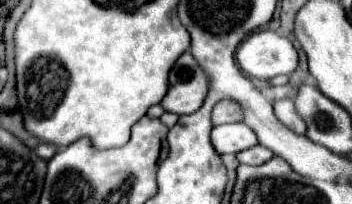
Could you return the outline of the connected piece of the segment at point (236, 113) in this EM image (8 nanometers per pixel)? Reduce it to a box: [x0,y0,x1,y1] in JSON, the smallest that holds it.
[212,100,244,124]

